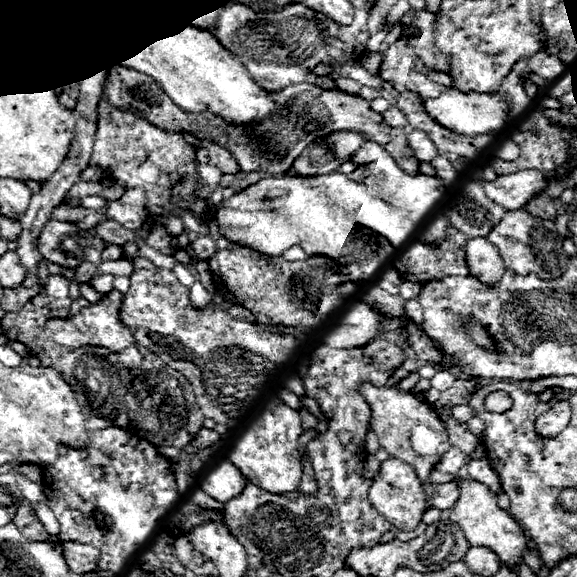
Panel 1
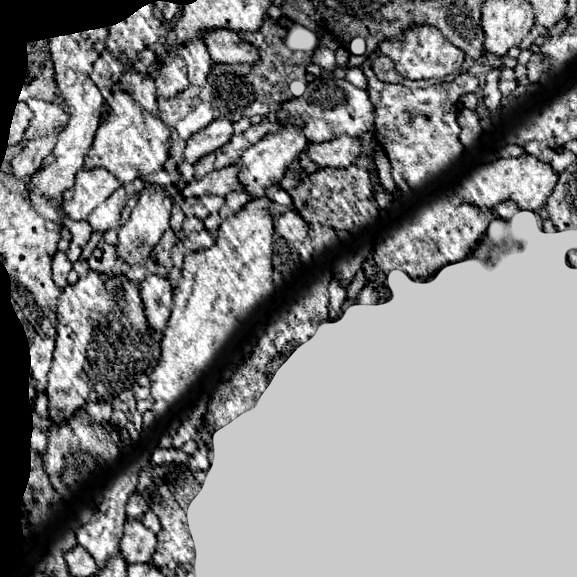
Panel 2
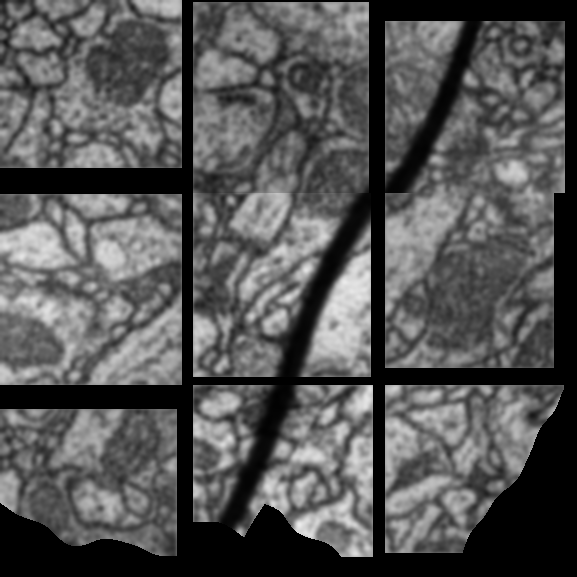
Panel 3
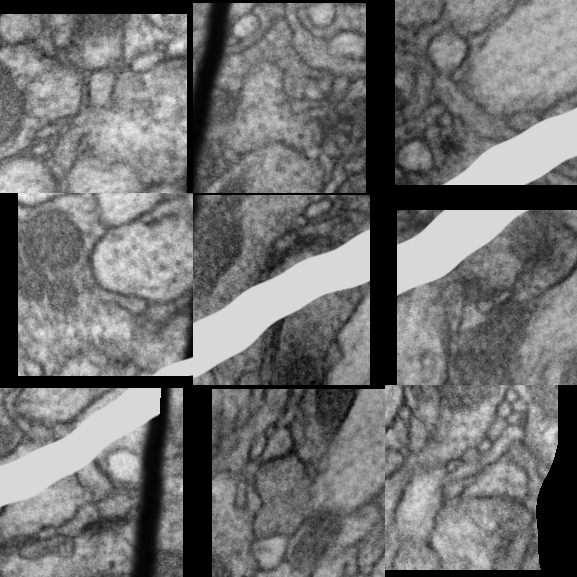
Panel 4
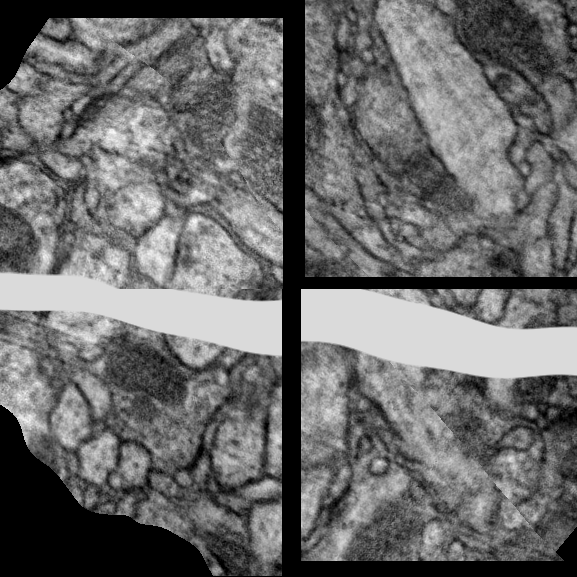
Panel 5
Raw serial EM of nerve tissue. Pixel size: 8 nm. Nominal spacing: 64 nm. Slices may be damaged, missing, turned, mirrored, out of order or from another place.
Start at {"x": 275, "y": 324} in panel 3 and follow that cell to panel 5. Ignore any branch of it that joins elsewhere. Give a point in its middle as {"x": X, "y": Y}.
{"x": 409, "y": 233}

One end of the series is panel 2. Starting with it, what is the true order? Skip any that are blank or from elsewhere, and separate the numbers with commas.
2, 5, 3, 4, 1

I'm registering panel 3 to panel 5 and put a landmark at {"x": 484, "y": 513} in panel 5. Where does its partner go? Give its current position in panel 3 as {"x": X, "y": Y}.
{"x": 72, "y": 456}

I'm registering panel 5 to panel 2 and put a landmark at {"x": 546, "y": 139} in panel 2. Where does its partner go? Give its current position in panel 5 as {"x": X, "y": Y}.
{"x": 310, "y": 552}

